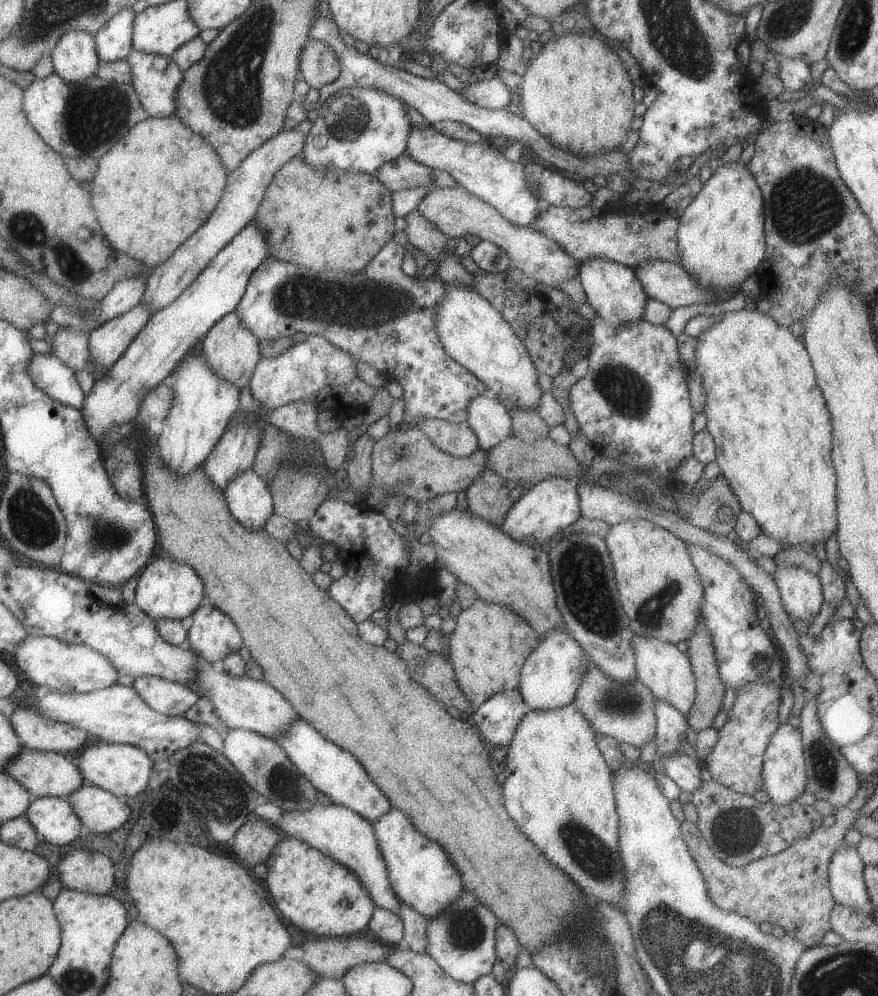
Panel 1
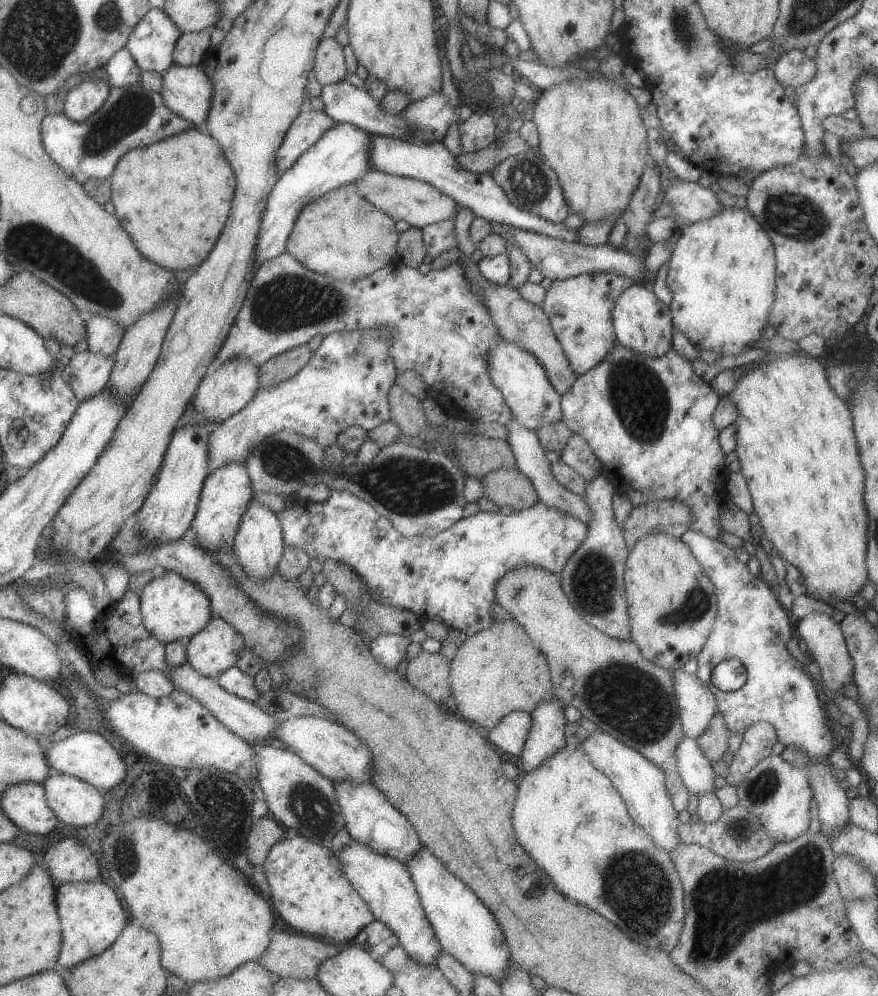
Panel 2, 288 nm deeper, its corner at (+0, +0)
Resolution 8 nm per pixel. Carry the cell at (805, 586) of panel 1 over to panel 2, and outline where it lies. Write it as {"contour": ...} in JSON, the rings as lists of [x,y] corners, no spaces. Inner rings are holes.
{"contour":[[[813,612],[813,614],[809,614],[801,620],[795,620],[793,622],[793,632],[799,638],[799,642],[805,644],[805,652],[811,658],[811,662],[815,662],[819,666],[821,680],[831,692],[837,692],[841,686],[853,682],[853,660],[851,660],[851,654],[847,650],[841,626],[835,624],[831,620],[831,616]]]}

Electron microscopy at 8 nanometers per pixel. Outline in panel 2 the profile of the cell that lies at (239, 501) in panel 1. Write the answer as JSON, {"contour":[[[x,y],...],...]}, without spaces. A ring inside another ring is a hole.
{"contour":[[[251,500],[247,510],[245,510],[245,514],[243,514],[243,518],[241,518],[241,522],[239,522],[239,528],[237,528],[237,534],[235,534],[235,542],[233,542],[233,552],[235,552],[235,558],[237,558],[239,566],[253,580],[263,582],[279,566],[283,548],[285,548],[283,528],[281,528],[281,522],[279,522],[277,514],[273,510],[269,510],[269,508],[265,508],[263,504]]]}

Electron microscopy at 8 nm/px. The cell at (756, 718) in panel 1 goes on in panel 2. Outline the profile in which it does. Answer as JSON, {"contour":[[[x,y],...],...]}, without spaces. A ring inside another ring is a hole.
{"contour":[[[757,722],[753,726],[749,726],[743,732],[739,750],[733,754],[733,760],[727,766],[727,776],[725,776],[727,786],[737,788],[755,764],[759,764],[763,758],[771,756],[769,752],[775,742],[779,742],[779,740],[777,740],[777,732],[771,724]]]}

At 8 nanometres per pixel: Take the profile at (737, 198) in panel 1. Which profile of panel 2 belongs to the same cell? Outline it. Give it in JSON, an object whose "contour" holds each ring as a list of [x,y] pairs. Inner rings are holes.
{"contour":[[[723,206],[709,220],[699,220],[677,228],[679,240],[673,246],[667,272],[667,288],[673,294],[673,328],[683,332],[697,350],[711,350],[717,356],[737,354],[751,346],[763,346],[761,328],[769,322],[769,310],[775,302],[775,246],[751,212]]]}

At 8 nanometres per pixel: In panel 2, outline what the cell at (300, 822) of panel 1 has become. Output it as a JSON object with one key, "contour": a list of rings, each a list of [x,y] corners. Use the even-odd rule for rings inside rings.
{"contour":[[[353,842],[335,852],[335,858],[341,864],[341,870],[361,900],[369,906],[375,922],[383,922],[399,940],[399,946],[419,964],[435,966],[437,954],[441,952],[441,944],[437,942],[431,924],[425,918],[421,908],[415,884],[407,866],[391,856],[383,856],[361,842]]]}

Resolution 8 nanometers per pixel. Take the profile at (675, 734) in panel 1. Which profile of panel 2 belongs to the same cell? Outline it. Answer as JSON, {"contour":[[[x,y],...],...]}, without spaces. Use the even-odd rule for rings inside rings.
{"contour":[[[683,734],[673,750],[673,758],[675,758],[675,770],[689,792],[699,796],[715,792],[713,790],[715,772],[711,760],[703,754],[695,738]]]}

